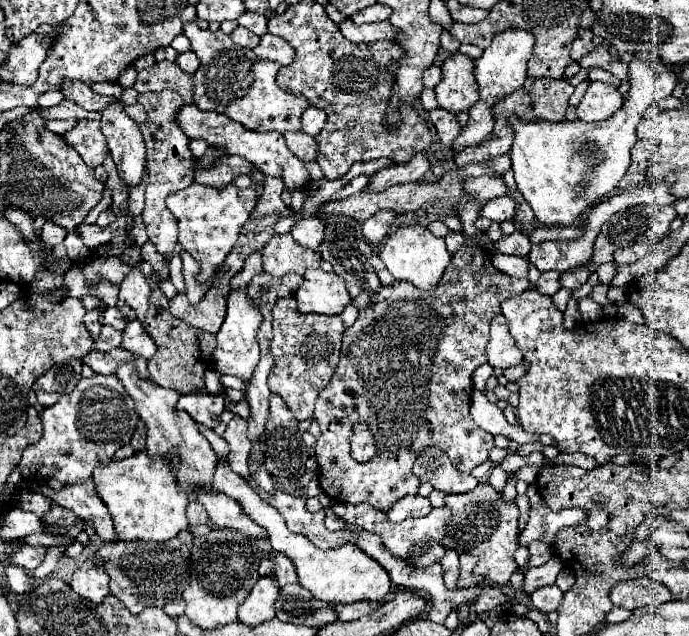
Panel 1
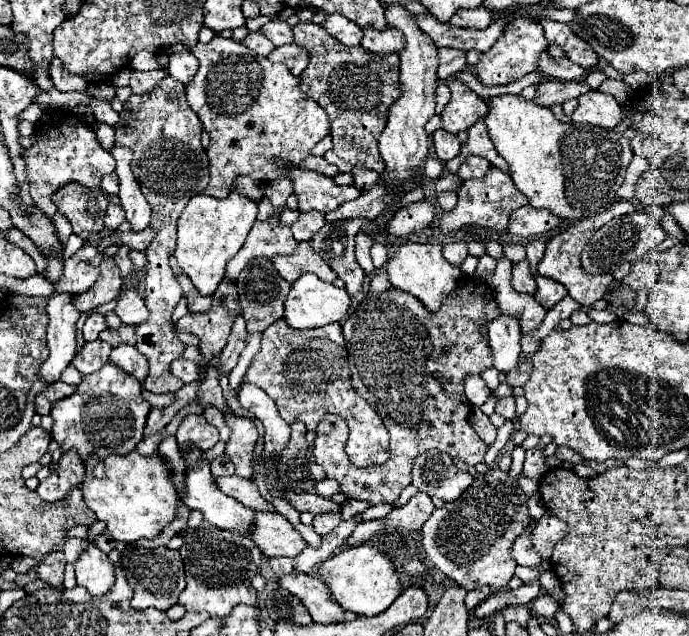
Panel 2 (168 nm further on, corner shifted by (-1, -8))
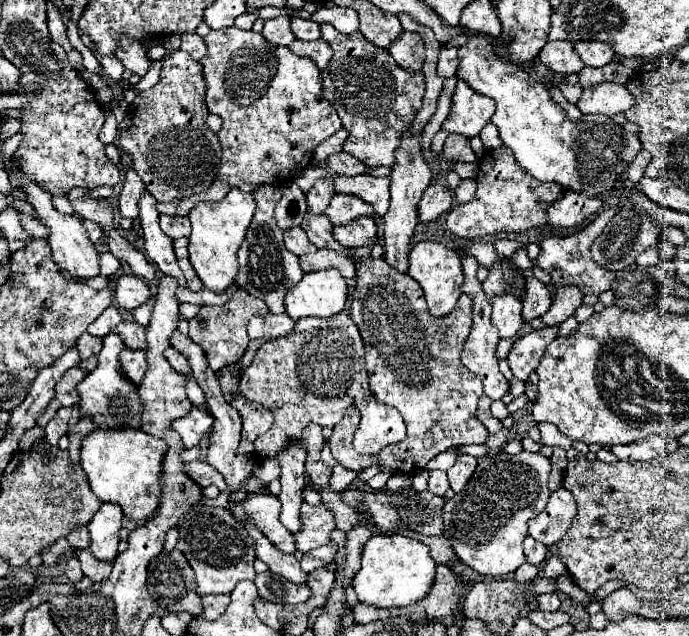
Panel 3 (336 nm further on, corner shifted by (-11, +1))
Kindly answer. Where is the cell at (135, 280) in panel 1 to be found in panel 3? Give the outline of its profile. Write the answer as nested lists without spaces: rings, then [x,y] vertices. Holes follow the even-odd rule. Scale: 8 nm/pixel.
[[[119,276],[115,286],[115,300],[121,308],[133,310],[137,306],[147,304],[151,298],[149,286],[141,282],[137,276]]]

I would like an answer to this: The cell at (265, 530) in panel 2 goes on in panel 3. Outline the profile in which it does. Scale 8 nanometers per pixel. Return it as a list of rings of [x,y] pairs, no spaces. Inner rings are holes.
[[[303,502],[299,520],[301,520],[301,530],[293,534],[297,550],[309,552],[329,542],[329,532],[335,528],[335,518],[323,504],[309,506]]]

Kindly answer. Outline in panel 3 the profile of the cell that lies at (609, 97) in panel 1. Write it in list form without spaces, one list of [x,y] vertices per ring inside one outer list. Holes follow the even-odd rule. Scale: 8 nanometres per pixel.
[[[599,84],[583,90],[577,108],[583,114],[605,114],[615,116],[633,106],[633,96],[623,84]]]

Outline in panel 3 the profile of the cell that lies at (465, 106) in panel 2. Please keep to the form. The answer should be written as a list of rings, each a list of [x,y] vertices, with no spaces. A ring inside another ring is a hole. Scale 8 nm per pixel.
[[[459,80],[453,94],[451,114],[443,122],[443,128],[447,132],[457,132],[465,138],[473,138],[489,122],[493,110],[495,102],[491,98],[477,94],[471,86],[467,86],[467,82]]]

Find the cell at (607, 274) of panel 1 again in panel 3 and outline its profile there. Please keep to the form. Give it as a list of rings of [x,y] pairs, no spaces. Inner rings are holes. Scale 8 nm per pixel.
[[[657,246],[647,248],[647,250],[645,250],[645,252],[641,252],[641,254],[637,256],[637,260],[635,260],[635,264],[639,264],[639,266],[653,266],[653,264],[657,264],[657,262],[659,262]]]

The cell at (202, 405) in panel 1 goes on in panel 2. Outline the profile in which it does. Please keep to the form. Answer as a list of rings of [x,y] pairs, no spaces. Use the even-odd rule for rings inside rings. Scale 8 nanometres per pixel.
[[[187,415],[177,429],[177,443],[181,451],[185,447],[197,447],[199,451],[207,451],[217,441],[219,441],[219,431],[211,427],[203,415]]]

